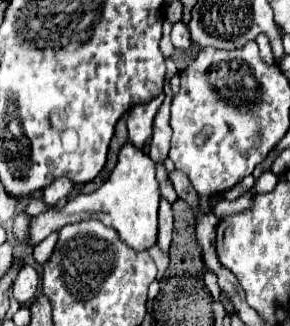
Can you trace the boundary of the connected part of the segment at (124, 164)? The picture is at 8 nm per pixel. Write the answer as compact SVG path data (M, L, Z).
M124 144L118 152L118 164L112 170L110 178L94 192L94 194L80 194L74 200L66 202L66 206L56 214L54 208L48 208L44 214L32 218L32 244L36 246L42 242L50 232L60 230L66 224L84 222L84 220L100 220L104 226L110 226L118 232L120 240L126 242L134 250L148 250L156 242L156 228L158 228L158 202L160 190L156 182L156 168L152 160L138 150L134 144Z

